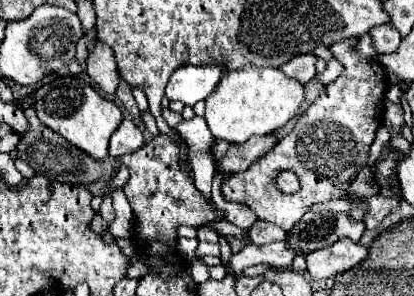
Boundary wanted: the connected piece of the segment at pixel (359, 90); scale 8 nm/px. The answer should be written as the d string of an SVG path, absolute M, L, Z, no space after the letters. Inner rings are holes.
M351 37L331 45L335 59L331 59L327 63L327 69L317 75L321 83L331 85L327 85L325 93L307 109L303 117L299 117L295 129L287 137L283 137L269 155L263 155L263 159L259 159L247 171L233 173L225 181L221 189L227 201L243 203L251 207L259 219L291 231L291 227L305 215L305 211L313 203L321 203L323 199L337 199L335 195L347 193L349 183L369 161L369 147L381 123L383 97L387 87L387 73L379 69L379 63L375 63L373 59L365 59L363 55L359 55L353 49L355 43L357 39ZM281 169L289 169L299 177L299 193L285 195L277 191L275 177Z

